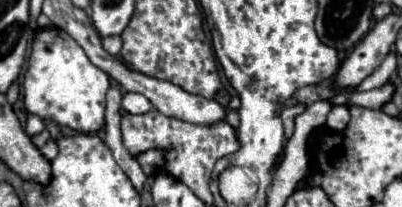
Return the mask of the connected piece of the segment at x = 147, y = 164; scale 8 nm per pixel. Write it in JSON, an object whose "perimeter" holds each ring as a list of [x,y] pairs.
{"perimeter":[[[147,150],[145,154],[139,154],[137,160],[147,174],[155,174],[163,168],[163,154],[159,150]]]}

